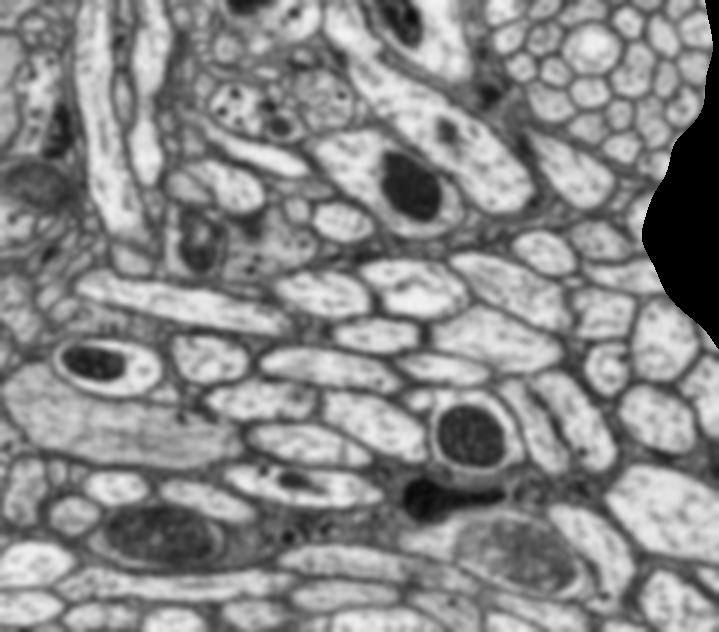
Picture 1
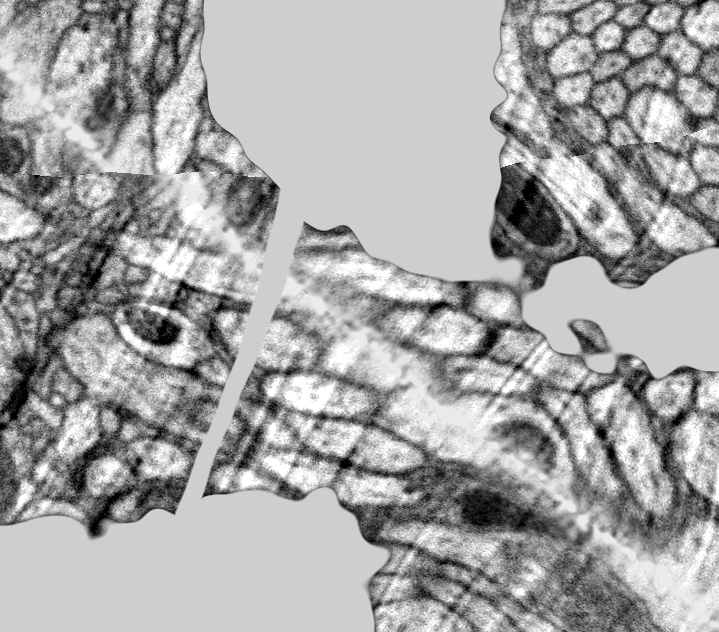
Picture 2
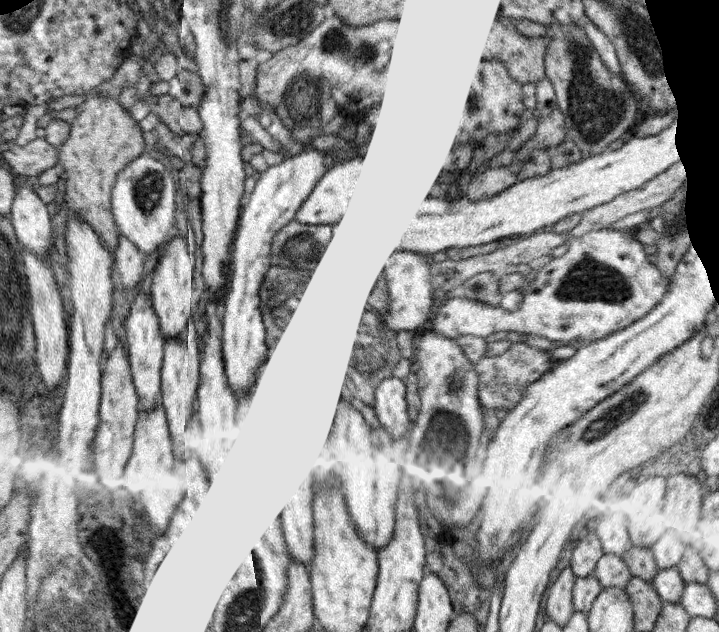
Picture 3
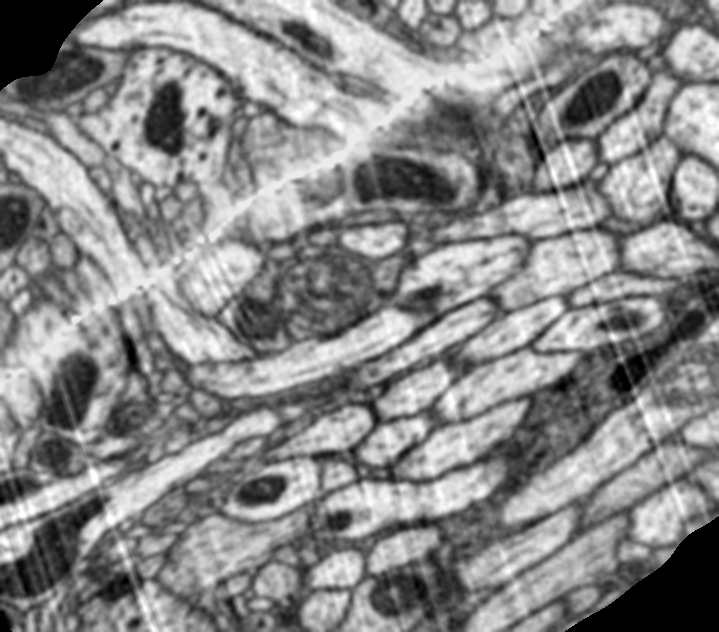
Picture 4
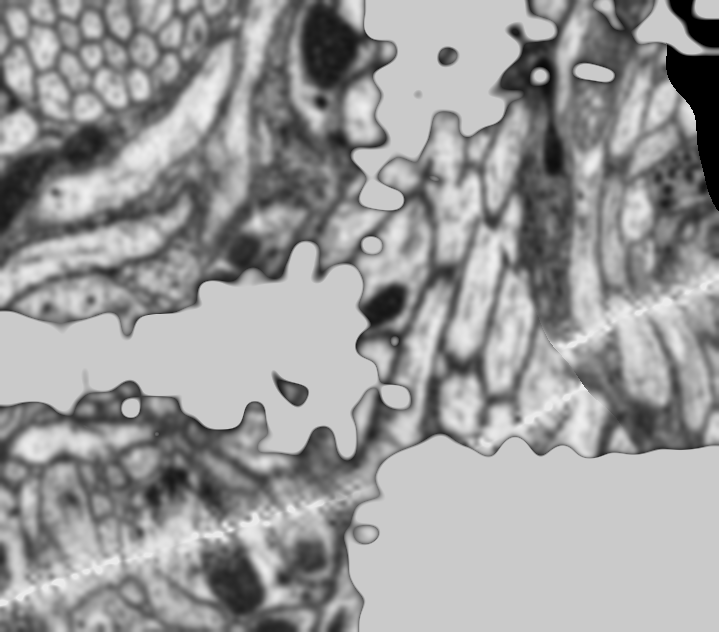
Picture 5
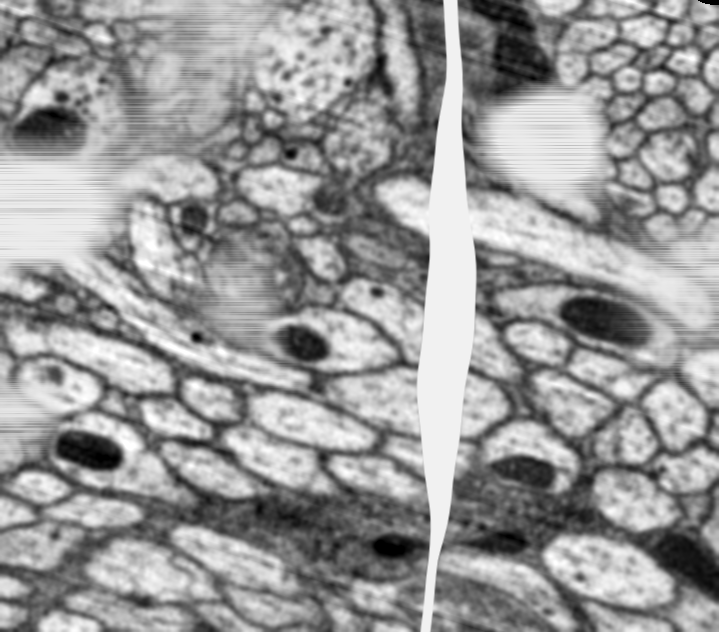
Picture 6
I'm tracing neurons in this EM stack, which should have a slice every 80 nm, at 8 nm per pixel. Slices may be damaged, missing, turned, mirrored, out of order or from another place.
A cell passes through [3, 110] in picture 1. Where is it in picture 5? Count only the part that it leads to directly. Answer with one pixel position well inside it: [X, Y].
[170, 603]

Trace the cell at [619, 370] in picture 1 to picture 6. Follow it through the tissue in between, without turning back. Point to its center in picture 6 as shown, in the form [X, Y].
[627, 441]

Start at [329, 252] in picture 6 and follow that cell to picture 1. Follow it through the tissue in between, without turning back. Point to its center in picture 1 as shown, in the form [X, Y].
[341, 220]

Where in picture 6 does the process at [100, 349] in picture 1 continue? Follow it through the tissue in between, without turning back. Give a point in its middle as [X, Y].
[58, 388]

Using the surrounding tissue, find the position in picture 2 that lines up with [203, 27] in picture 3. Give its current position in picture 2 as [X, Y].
[21, 232]

